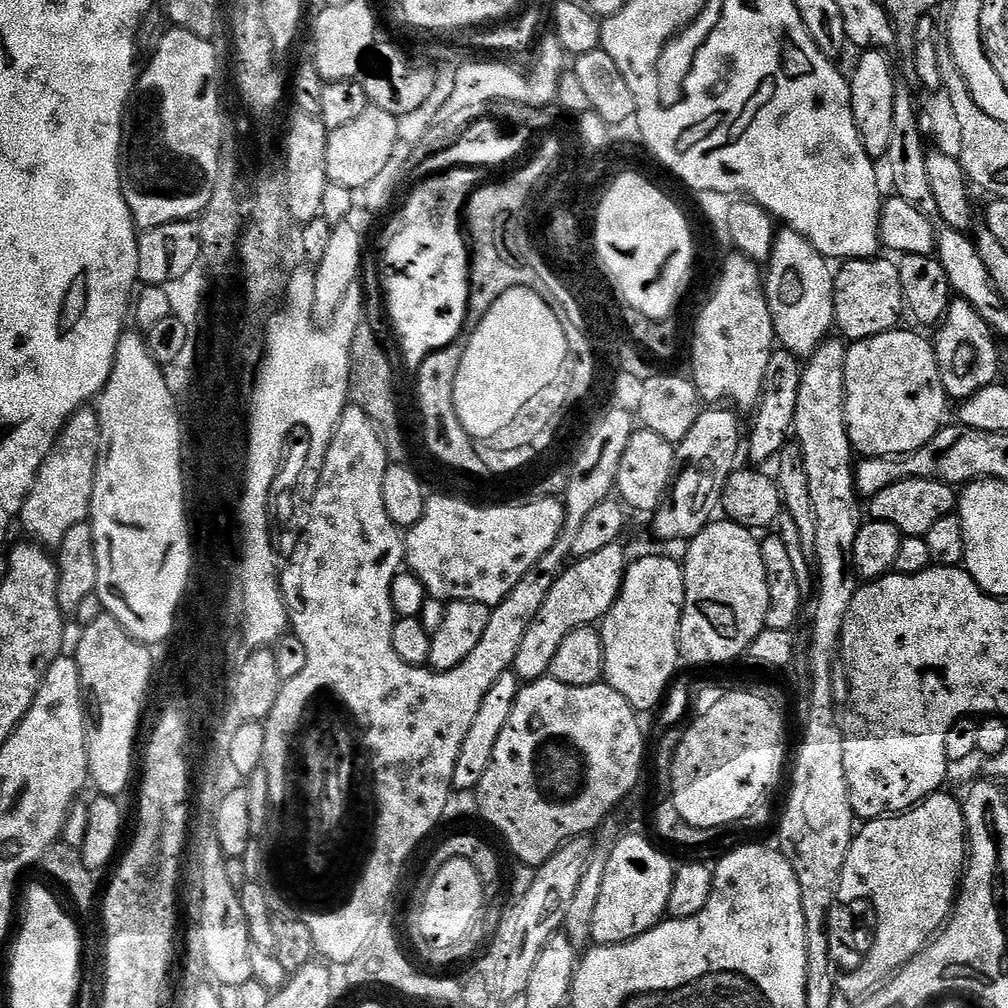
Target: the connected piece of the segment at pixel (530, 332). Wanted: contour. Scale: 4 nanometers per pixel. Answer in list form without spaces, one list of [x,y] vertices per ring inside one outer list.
[[[530,288],[506,290],[506,294],[502,294],[502,298],[498,298],[498,302],[494,302],[494,306],[490,306],[486,318],[482,318],[482,322],[478,322],[478,330],[474,330],[468,336],[466,354],[462,354],[462,366],[458,366],[458,378],[454,378],[454,406],[458,410],[458,418],[462,422],[464,432],[472,435],[473,441],[490,439],[492,434],[497,433],[496,428],[501,428],[502,425],[508,423],[512,416],[516,416],[517,409],[524,404],[524,400],[528,400],[528,396],[532,396],[532,392],[544,388],[544,384],[548,384],[548,380],[552,380],[552,376],[556,376],[556,368],[560,368],[560,360],[564,360],[564,336],[560,336],[561,326],[562,322],[558,322],[552,307],[538,294],[534,294]]]

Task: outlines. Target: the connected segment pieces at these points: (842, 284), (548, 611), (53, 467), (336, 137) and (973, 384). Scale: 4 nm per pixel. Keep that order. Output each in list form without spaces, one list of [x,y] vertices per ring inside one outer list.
[[[869,258],[866,260],[845,260],[839,265],[835,273],[836,285],[834,286],[834,328],[845,341],[855,342],[874,338],[883,332],[893,331],[900,320],[900,315],[905,315],[906,305],[902,294],[902,282],[900,270],[895,263],[881,258]]]
[[[617,542],[595,554],[581,556],[560,573],[560,577],[546,594],[546,602],[542,602],[542,610],[538,610],[534,622],[530,622],[522,638],[522,646],[518,646],[511,671],[515,672],[520,681],[545,679],[558,646],[562,646],[562,638],[566,638],[566,634],[576,628],[595,625],[608,615],[622,590],[624,575],[627,574],[630,563],[630,556],[624,553],[622,545],[623,543]]]
[[[85,406],[77,410],[42,462],[40,473],[22,506],[18,524],[32,535],[29,537],[35,543],[49,550],[59,549],[67,532],[89,519],[96,467],[100,461],[100,430],[100,414],[95,407]]]
[[[369,106],[355,122],[331,129],[326,146],[329,181],[353,190],[367,189],[368,184],[374,182],[374,178],[378,178],[378,174],[386,170],[392,157],[397,155],[396,143],[400,140],[400,124],[401,121],[394,114],[386,114],[386,110]]]
[[[954,298],[935,332],[936,361],[949,401],[963,402],[978,390],[997,383],[999,376],[996,375],[1000,372],[1000,354],[996,350],[998,340],[992,327],[978,310],[974,310],[974,306],[970,306],[970,302]]]

